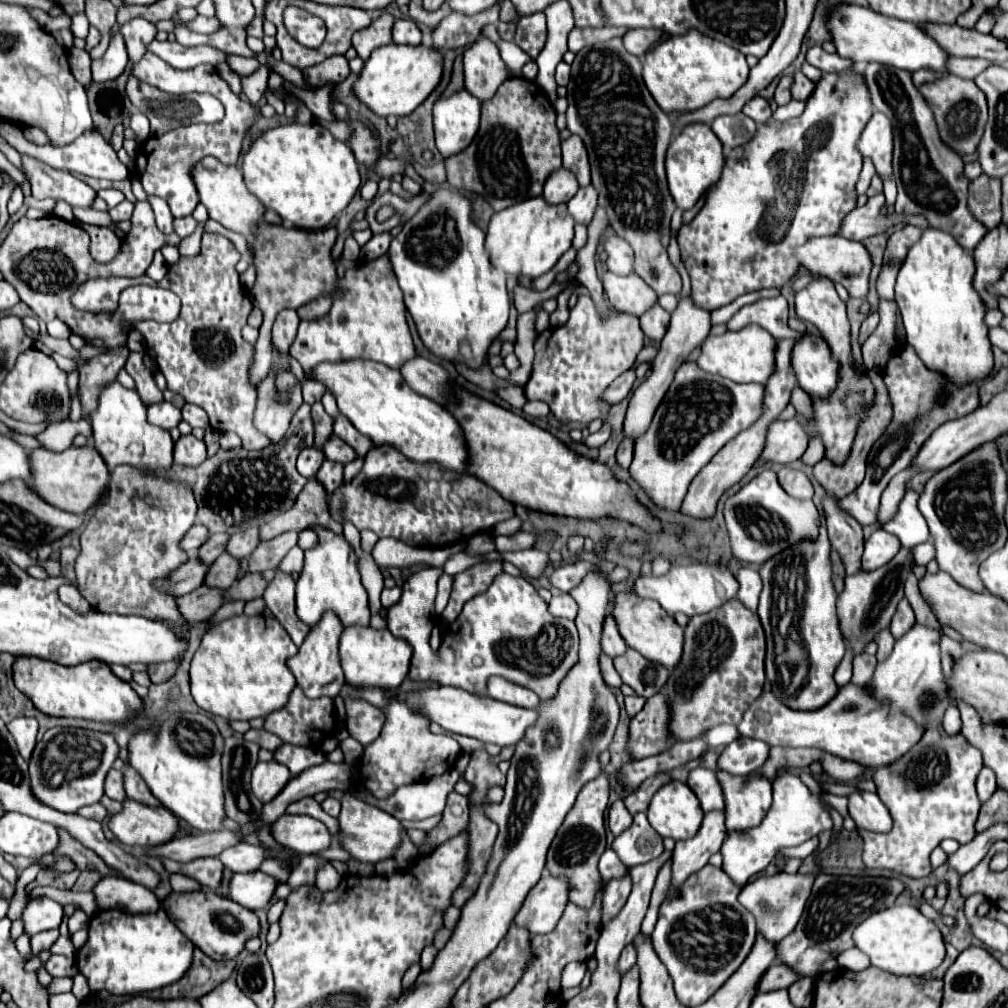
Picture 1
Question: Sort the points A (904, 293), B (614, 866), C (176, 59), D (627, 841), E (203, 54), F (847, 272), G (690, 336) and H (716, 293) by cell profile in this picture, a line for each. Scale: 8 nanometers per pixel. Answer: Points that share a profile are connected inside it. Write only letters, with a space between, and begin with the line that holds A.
A
B
C E
D
F
G
H

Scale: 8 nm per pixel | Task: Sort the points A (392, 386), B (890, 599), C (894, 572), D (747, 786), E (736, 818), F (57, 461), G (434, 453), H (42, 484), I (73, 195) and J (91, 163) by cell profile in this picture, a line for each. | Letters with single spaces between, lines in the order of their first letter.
A G
B C
D E
F H
I
J

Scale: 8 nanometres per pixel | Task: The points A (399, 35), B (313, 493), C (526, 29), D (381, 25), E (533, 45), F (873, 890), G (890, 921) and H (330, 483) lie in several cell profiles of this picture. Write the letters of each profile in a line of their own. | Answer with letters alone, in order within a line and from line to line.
A
B
C E
D
F
G
H

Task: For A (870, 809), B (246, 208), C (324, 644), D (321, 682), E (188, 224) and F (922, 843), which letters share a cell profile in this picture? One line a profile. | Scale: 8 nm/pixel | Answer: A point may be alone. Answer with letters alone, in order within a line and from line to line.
A
B
C D
E
F

